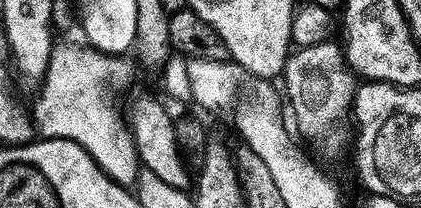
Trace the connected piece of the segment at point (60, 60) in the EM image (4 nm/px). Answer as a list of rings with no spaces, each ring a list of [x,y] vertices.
[[[58,46],[51,54],[50,66],[49,68],[47,68],[47,74],[41,83],[41,88],[43,89],[37,101],[37,111],[36,113],[34,111],[33,117],[35,120],[35,125],[36,125],[38,134],[44,140],[63,140],[63,141],[71,141],[71,142],[77,143],[84,150],[86,150],[88,154],[90,154],[91,158],[95,162],[97,162],[97,164],[103,170],[105,170],[108,177],[113,178],[113,180],[117,182],[117,184],[121,186],[123,189],[134,190],[138,186],[139,173],[141,170],[141,162],[137,153],[135,139],[133,137],[133,134],[130,131],[130,128],[128,127],[128,124],[126,123],[126,120],[124,119],[124,116],[122,119],[120,113],[113,107],[112,103],[109,101],[107,97],[107,93],[104,89],[107,85],[123,85],[130,79],[133,73],[133,67],[127,60],[129,59],[122,56],[112,56],[112,55],[107,55],[105,53],[100,53],[100,51],[95,50],[91,47],[85,47],[85,50],[84,50],[81,47],[59,48]]]

